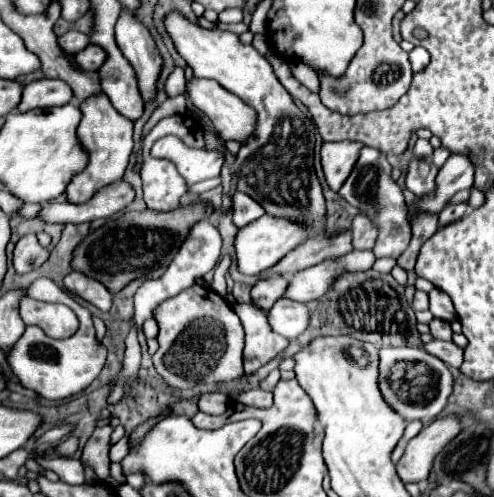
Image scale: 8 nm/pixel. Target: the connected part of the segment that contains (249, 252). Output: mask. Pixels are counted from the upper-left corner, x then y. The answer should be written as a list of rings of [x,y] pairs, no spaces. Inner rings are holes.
[[[259,217],[251,221],[249,225],[241,227],[235,235],[235,259],[237,259],[237,269],[243,275],[259,275],[261,271],[273,267],[283,255],[287,255],[291,249],[295,249],[303,239],[311,235],[307,229],[299,229],[299,225],[291,225],[291,221],[283,221],[279,217]]]

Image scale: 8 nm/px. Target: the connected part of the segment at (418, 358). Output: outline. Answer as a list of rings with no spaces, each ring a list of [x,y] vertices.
[[[383,347],[379,349],[379,391],[387,405],[407,423],[415,419],[433,421],[453,393],[453,377],[447,365],[429,353],[407,347]]]

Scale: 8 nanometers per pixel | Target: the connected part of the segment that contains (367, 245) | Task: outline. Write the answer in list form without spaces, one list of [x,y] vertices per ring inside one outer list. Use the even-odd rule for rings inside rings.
[[[361,213],[355,215],[351,223],[351,235],[353,235],[355,249],[373,249],[373,243],[377,237],[375,225],[371,225],[371,221],[367,221],[367,217],[363,217]]]

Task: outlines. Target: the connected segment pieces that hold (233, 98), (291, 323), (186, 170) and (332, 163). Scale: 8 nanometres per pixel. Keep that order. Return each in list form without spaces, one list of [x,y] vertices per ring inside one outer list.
[[[191,77],[185,93],[193,107],[211,119],[213,127],[225,141],[245,141],[253,133],[255,111],[237,95],[219,87],[217,81]]]
[[[279,299],[267,311],[267,321],[269,321],[269,327],[277,335],[285,339],[295,339],[299,333],[305,331],[307,321],[309,321],[309,311],[303,303]]]
[[[177,137],[159,139],[153,145],[151,155],[171,159],[189,187],[193,183],[199,183],[199,181],[205,181],[211,177],[219,177],[219,171],[223,165],[223,155],[219,151],[191,149],[191,147],[183,145]]]
[[[339,141],[339,143],[323,143],[321,147],[321,165],[325,171],[327,185],[333,191],[339,191],[349,173],[353,171],[359,153],[363,149],[361,141]]]

